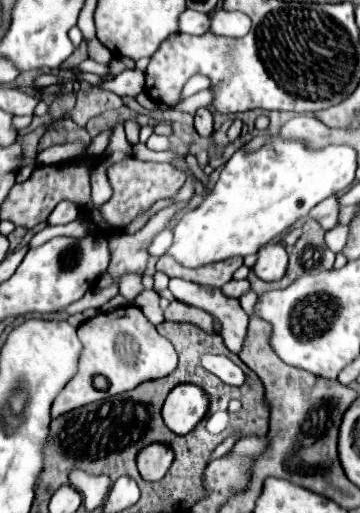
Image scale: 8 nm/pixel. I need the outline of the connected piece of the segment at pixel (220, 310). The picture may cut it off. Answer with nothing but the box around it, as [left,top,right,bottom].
[168,279,248,355]

